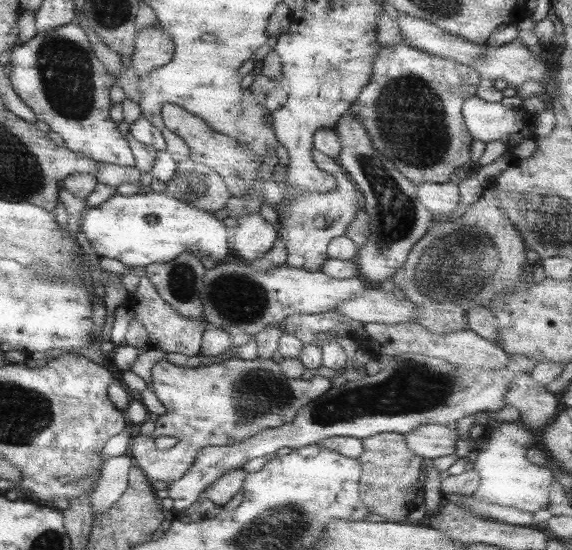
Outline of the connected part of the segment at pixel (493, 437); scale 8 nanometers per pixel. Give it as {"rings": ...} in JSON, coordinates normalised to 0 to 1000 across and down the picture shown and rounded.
{"rings":[[[886,765],[864,771],[853,780],[848,795],[851,805],[846,815],[836,815],[836,829],[822,847],[839,867],[837,885],[822,900],[827,909],[907,925],[932,936],[958,925],[960,887],[970,867],[960,851],[921,836],[920,820],[939,809],[928,785],[907,767]]]}

